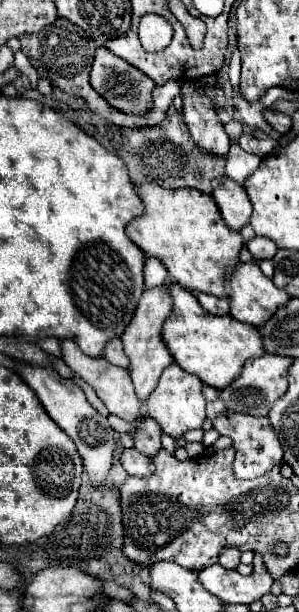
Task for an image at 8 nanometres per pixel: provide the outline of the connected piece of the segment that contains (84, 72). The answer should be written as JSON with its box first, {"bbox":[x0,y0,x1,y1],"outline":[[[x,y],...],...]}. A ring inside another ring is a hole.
{"bbox":[19,19,179,129],"outline":[[[57,19],[53,25],[41,29],[39,33],[23,35],[19,41],[21,41],[23,53],[29,57],[31,65],[37,69],[39,77],[49,79],[53,87],[61,89],[67,95],[75,95],[75,97],[85,99],[87,105],[89,105],[89,109],[95,115],[99,115],[105,121],[109,121],[111,125],[129,127],[129,129],[133,129],[133,127],[153,127],[153,125],[159,125],[165,119],[171,101],[179,95],[179,81],[167,81],[165,85],[157,85],[153,89],[153,103],[155,103],[155,107],[147,113],[147,117],[125,115],[125,113],[109,107],[107,101],[89,85],[89,69],[91,69],[91,63],[93,63],[93,57],[95,57],[95,49],[97,47],[95,47],[95,41],[89,39],[81,27],[77,27],[75,23],[71,23],[67,19]]]}

